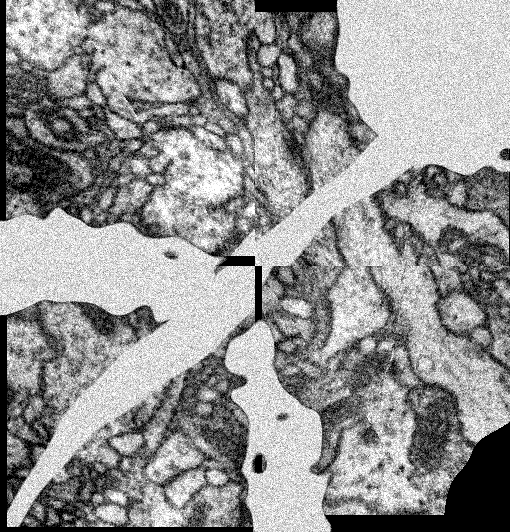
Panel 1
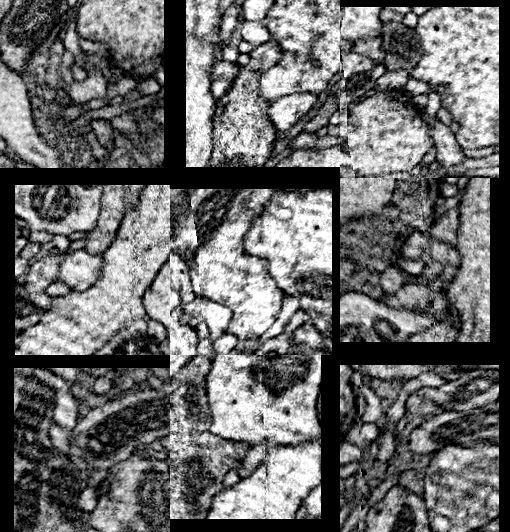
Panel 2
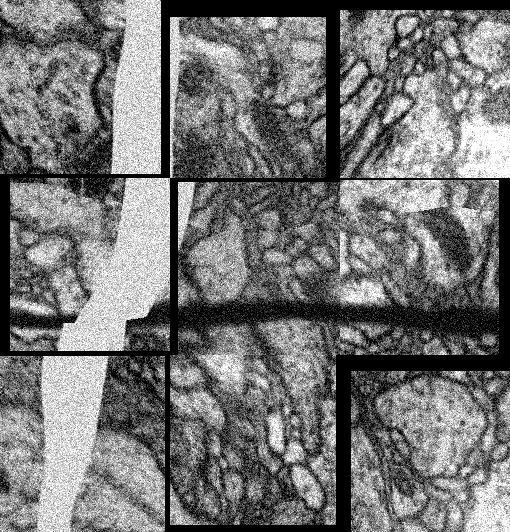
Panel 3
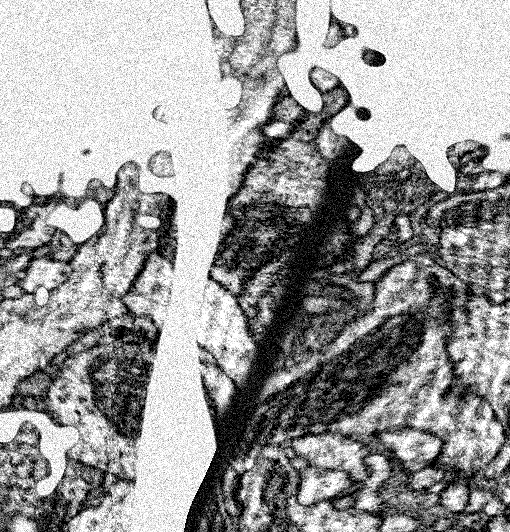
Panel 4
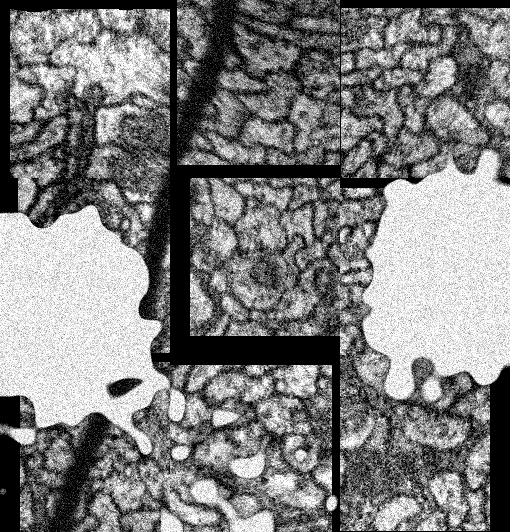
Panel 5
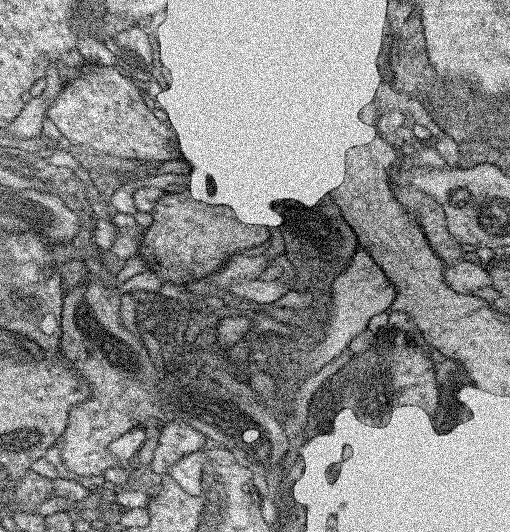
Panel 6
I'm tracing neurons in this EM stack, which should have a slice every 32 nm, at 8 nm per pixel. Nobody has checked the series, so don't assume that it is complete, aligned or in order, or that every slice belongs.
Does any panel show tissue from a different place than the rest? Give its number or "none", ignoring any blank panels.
5

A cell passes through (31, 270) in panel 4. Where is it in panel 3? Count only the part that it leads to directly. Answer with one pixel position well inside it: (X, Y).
(51, 250)

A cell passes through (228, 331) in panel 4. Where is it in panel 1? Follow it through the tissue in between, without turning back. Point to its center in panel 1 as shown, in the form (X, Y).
(357, 310)

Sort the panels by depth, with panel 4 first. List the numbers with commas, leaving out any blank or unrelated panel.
4, 2, 6, 1, 3

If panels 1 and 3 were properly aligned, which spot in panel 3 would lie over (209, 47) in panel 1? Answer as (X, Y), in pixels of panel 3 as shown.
(368, 455)

